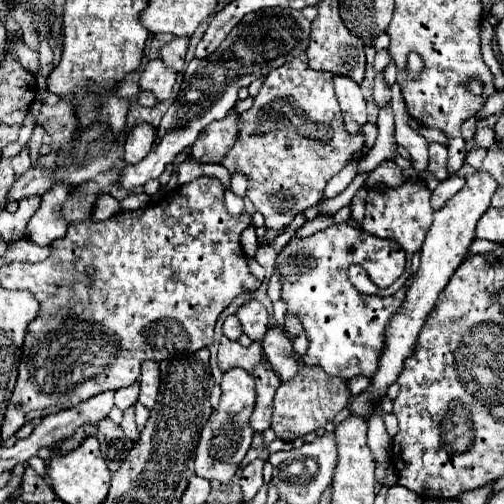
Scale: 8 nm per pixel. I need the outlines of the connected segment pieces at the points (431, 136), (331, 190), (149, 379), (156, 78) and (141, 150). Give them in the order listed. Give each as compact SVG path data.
M421 125L417 131L419 134L423 135L427 141L438 142L445 146L447 145L447 137L445 137L444 133L438 129L427 128Z
M355 157L353 161L349 161L329 183L327 183L327 187L325 187L325 199L329 199L329 197L335 197L337 193L341 193L351 181L353 181L353 177L357 175L357 167L359 167L359 161L361 161L363 157Z
M145 361L141 365L141 393L139 393L139 403L145 405L147 409L153 409L155 397L159 391L159 363L155 361Z
M153 59L147 63L147 67L141 75L139 89L153 93L157 97L157 103L163 103L171 95L171 89L175 85L175 77L177 77L175 71L171 71L163 63L159 63L159 59Z
M147 123L137 125L127 135L127 141L125 141L125 163L131 163L131 165L139 163L151 151L153 141L155 141L155 129Z

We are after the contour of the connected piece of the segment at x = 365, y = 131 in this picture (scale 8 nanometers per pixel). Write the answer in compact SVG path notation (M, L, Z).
M365 123L361 129L359 129L359 133L365 137L365 149L371 149L373 147L373 143L375 143L375 137L377 137L377 125L375 123Z

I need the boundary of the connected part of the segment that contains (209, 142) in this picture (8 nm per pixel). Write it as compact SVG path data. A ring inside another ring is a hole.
M233 107L227 117L217 119L209 127L205 127L193 143L193 157L203 163L219 163L223 153L227 153L235 145L237 121L239 113Z

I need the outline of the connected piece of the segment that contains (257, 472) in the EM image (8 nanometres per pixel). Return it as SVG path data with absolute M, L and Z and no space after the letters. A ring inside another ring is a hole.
M255 459L243 469L241 491L243 491L245 501L251 501L255 497L255 493L259 491L259 487L263 485L263 465L265 465L265 461Z

